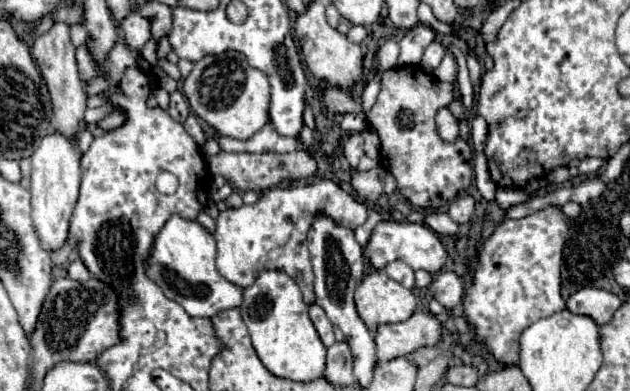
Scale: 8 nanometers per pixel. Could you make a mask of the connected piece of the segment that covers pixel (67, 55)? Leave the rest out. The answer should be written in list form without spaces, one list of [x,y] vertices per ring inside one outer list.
[[[56,23],[48,33],[40,35],[32,47],[32,57],[36,59],[36,65],[40,67],[40,73],[50,91],[52,109],[54,109],[52,127],[56,129],[56,133],[60,133],[68,139],[74,139],[74,135],[84,125],[84,111],[86,111],[88,95],[84,91],[84,81],[78,75],[76,47],[70,41],[70,27],[64,23]]]

